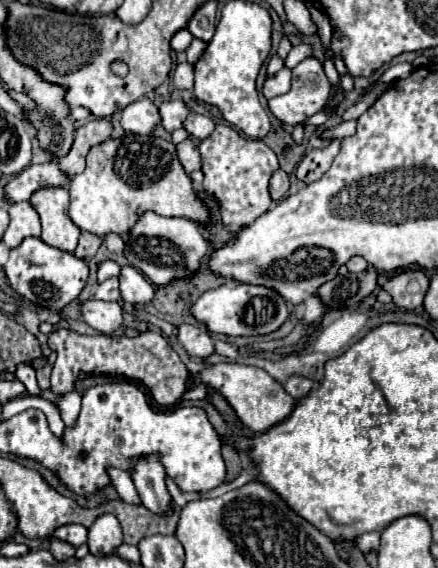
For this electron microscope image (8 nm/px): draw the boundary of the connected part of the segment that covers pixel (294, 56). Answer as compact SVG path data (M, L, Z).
M299 44L299 46L293 46L291 52L287 54L285 58L285 68L295 68L301 60L309 58L311 56L311 46L309 44Z

